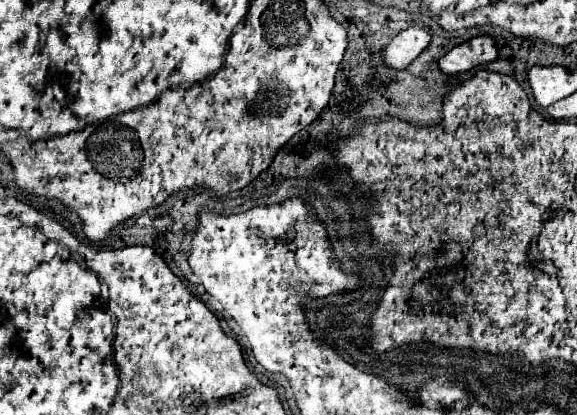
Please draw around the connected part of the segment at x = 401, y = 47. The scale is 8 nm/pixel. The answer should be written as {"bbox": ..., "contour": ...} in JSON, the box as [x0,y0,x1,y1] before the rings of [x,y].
{"bbox":[381,26,431,70],"contour":[[[409,26],[395,34],[387,46],[381,50],[383,64],[389,68],[403,70],[407,68],[431,42],[431,34],[423,26]]]}

